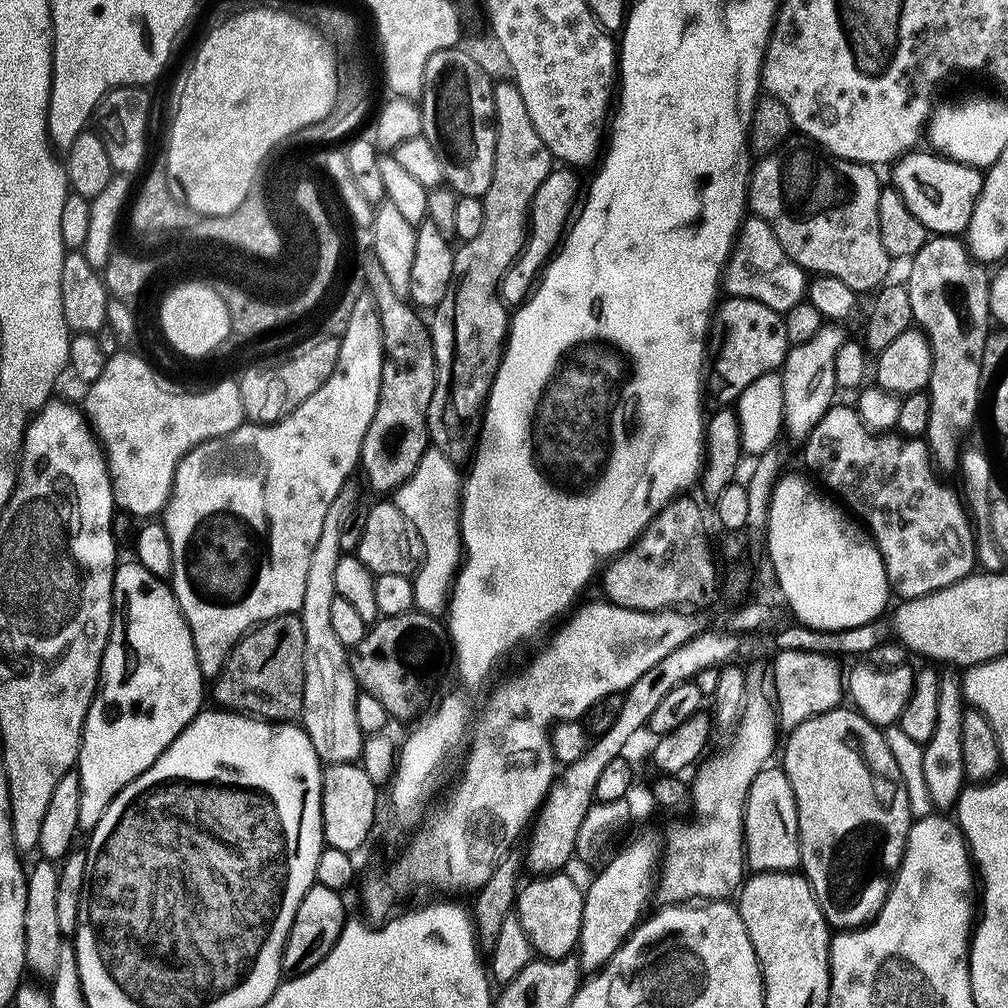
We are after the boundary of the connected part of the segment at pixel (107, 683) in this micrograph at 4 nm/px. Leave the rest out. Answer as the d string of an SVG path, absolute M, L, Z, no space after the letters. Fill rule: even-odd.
M139 562L121 563L116 569L112 595L112 637L104 664L100 667L100 686L96 701L84 727L78 771L82 782L80 827L90 834L102 822L104 812L139 776L146 774L166 754L166 750L188 729L205 707L206 681L198 666L194 638L171 587Z

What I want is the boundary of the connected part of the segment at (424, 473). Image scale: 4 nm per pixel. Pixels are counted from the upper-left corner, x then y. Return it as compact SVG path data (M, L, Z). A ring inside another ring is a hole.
M431 447L424 456L420 468L412 475L411 480L400 489L394 503L406 516L408 523L412 525L415 533L429 548L428 564L430 562L430 576L417 575L412 581L409 577L381 576L376 581L375 597L378 598L378 610L381 617L405 616L407 612L417 611L433 619L443 619L450 607L450 595L455 579L463 565L463 557L466 549L464 540L461 538L460 502L462 499L462 476L459 476L455 463L444 452Z

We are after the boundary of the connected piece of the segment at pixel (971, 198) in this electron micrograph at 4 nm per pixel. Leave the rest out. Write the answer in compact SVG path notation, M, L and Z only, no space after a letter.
M913 150L901 156L891 169L891 183L906 198L910 214L926 226L933 237L963 237L968 231L975 207L982 194L985 173L953 160L947 160L935 151Z

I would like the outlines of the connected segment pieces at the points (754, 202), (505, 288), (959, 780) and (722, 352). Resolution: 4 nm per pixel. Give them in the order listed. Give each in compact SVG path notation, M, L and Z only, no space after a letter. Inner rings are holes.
M788 142L775 152L765 155L753 167L752 183L748 185L748 202L751 211L772 227L778 242L782 242L782 250L786 250L786 254L790 254L790 258L794 262L798 262L798 266L804 269L805 272L816 278L828 277L837 279L857 294L863 294L863 292L875 293L889 283L890 277L888 275L891 274L892 268L894 268L894 261L890 258L890 254L886 254L886 246L882 243L882 230L878 226L878 202L880 201L880 193L882 191L880 176L876 173L879 171L871 164L855 164L849 160L840 160L836 156L830 156L823 148L811 142L800 142L804 144L794 143Z
M554 170L550 174L550 178L546 178L542 190L538 190L532 203L528 243L524 245L524 253L520 255L520 259L516 261L515 266L508 272L504 283L500 286L500 298L505 304L520 306L525 303L526 297L533 291L542 269L549 263L550 257L563 241L566 229L573 219L574 209L582 196L582 184L580 188L575 175L577 176L577 173L572 170Z
M954 670L945 671L941 675L940 692L941 714L938 716L934 738L924 748L924 775L935 809L940 812L950 812L955 809L968 780L962 751L962 723L965 722L968 710L961 675Z
M725 299L715 313L714 332L720 335L720 349L714 352L717 364L711 365L706 392L716 406L735 405L740 396L746 394L754 382L758 382L758 378L766 378L766 374L771 372L780 372L790 351L784 316L770 310L770 306L762 306L762 302Z

